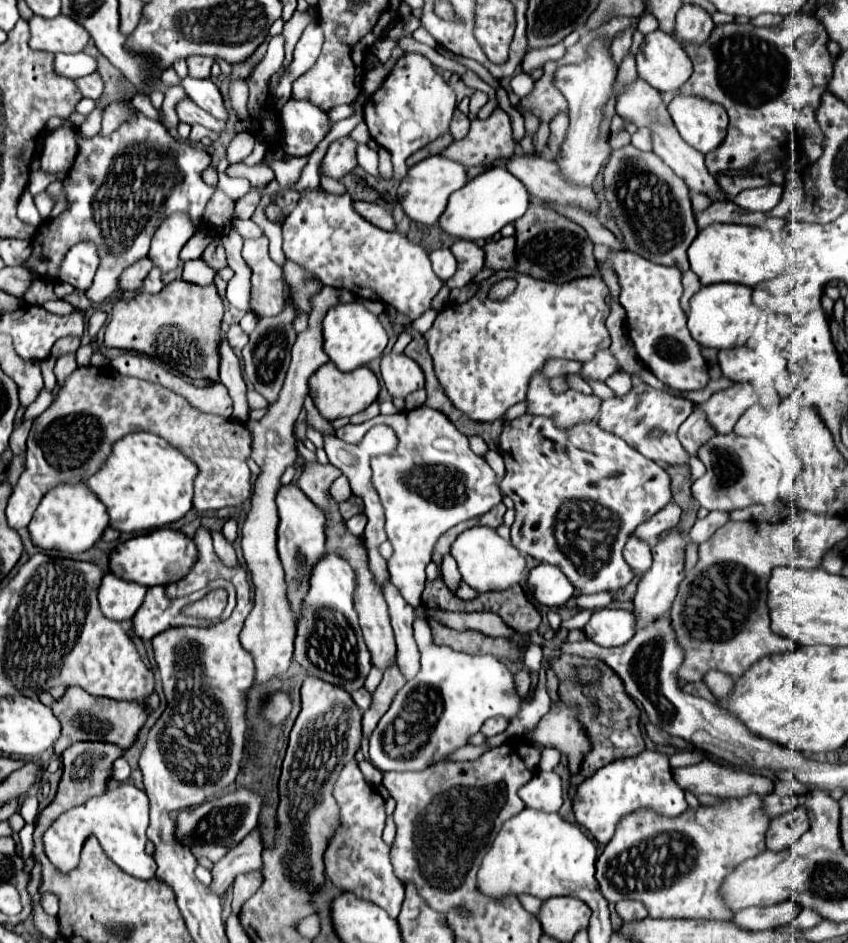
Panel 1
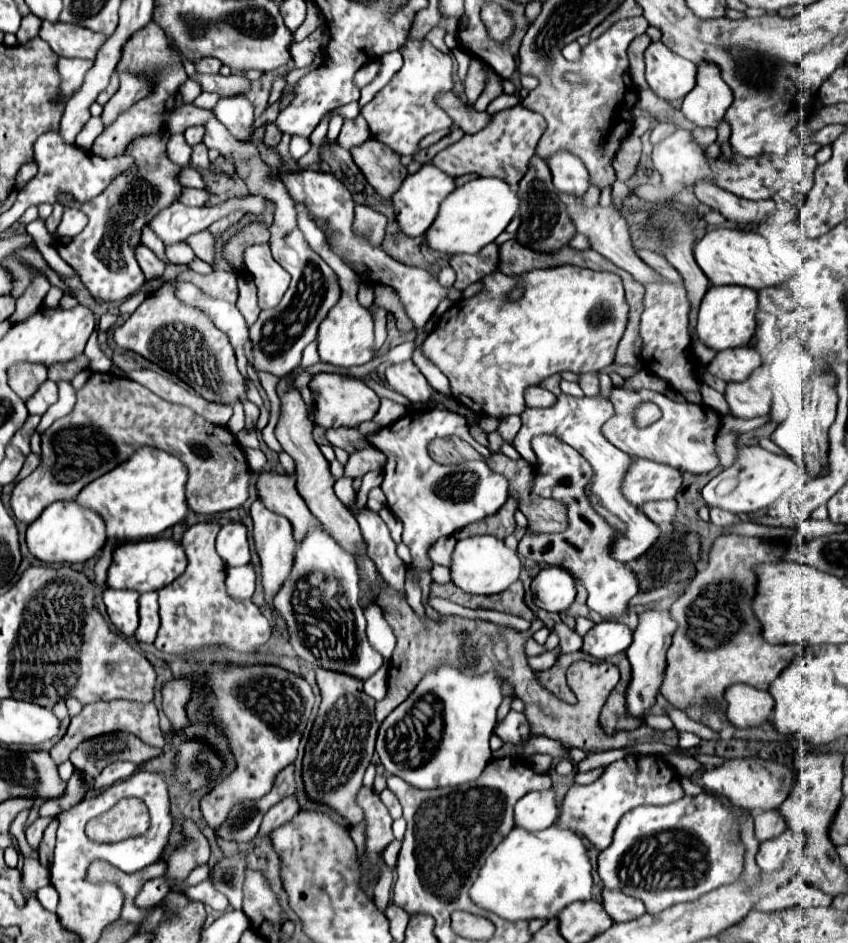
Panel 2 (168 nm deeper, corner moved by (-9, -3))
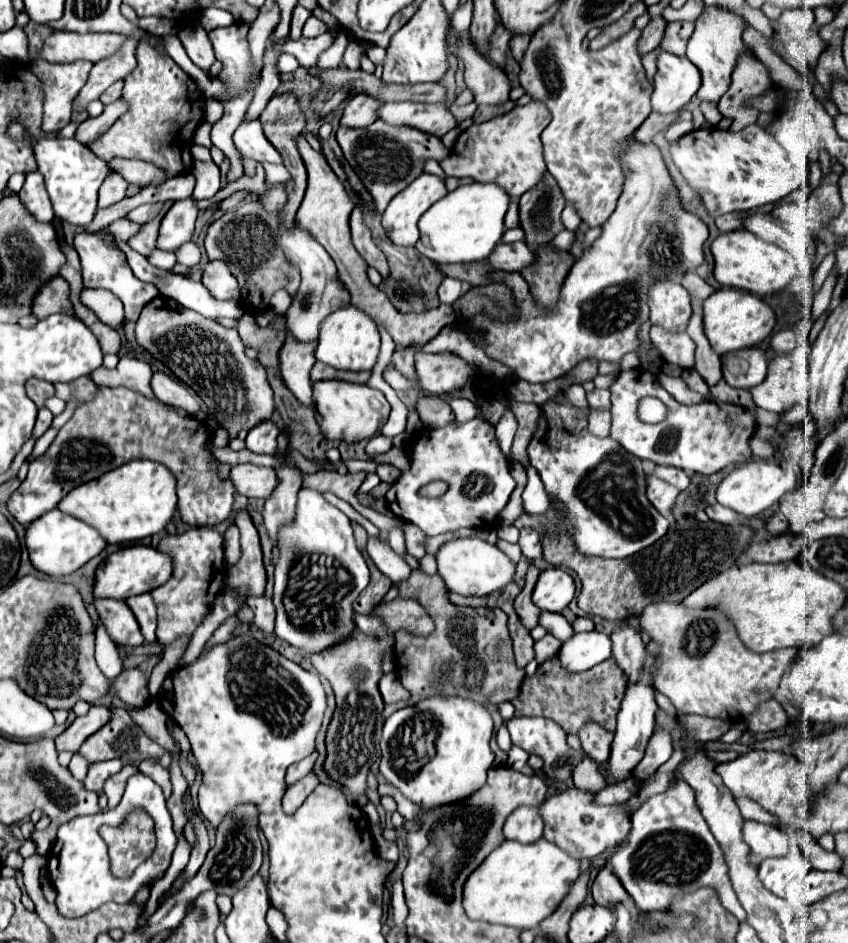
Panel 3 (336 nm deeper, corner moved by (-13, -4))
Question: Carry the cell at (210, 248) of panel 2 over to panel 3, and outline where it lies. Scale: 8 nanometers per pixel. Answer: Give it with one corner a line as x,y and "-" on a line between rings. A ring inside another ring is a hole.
193,198
177,200
161,222
157,248
175,252
179,246
189,242
193,236
195,218
197,218
197,208
195,208

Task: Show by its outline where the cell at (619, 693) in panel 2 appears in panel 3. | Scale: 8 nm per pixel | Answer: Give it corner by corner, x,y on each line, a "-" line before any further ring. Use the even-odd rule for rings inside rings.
551,658
541,664
533,676
523,680
519,696
513,698
511,704
515,706
515,716
545,716
561,724
561,714
585,714
585,722
597,722
605,730
613,732
615,718
625,696
625,688
625,676
619,666
615,666
613,658
601,662
599,666
587,672
577,674
563,670
559,660

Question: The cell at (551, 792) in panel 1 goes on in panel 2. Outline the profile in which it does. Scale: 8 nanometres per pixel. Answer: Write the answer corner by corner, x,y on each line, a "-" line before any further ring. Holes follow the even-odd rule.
555,789
531,791
515,805
515,823
527,831
541,831
551,827
559,817

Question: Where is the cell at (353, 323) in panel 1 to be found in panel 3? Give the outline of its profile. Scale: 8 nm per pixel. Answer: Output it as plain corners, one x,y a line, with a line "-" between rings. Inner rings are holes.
347,306
343,310
333,312
321,324
319,346
317,346
315,358
337,370
351,370
351,372
373,370
379,356
379,346
381,346
381,336
379,336
377,324
355,306

